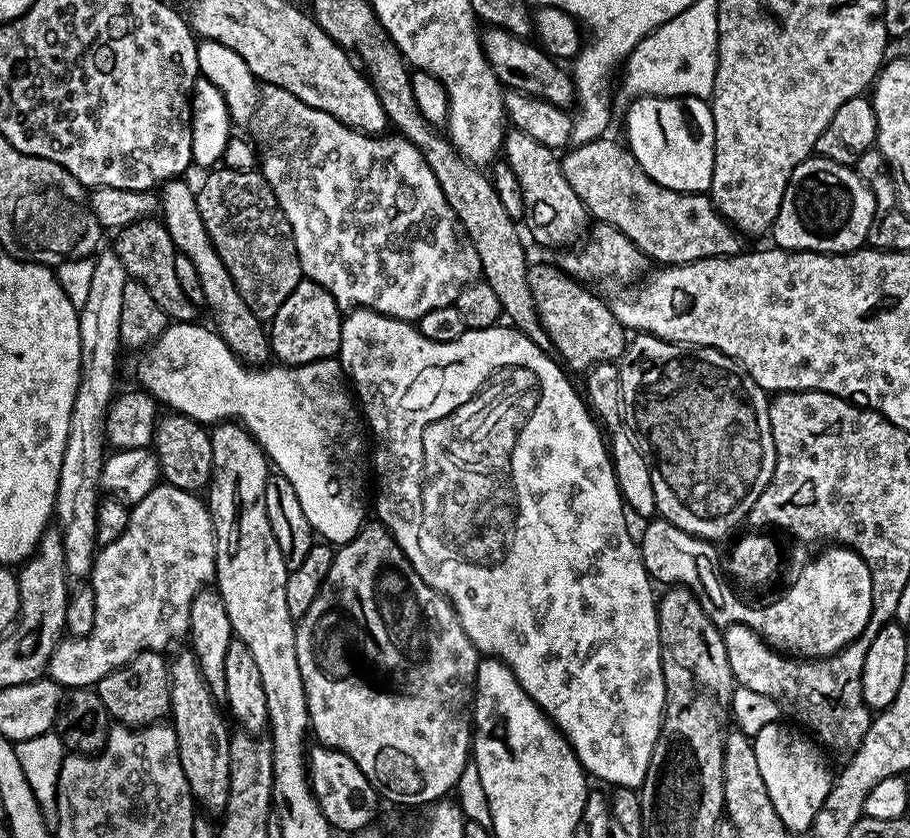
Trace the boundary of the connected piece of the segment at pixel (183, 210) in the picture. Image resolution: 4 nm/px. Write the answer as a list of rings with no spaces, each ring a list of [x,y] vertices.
[[[184,178],[165,180],[159,189],[158,212],[162,217],[165,230],[169,232],[177,253],[190,258],[190,262],[194,262],[194,270],[198,270],[198,282],[202,282],[204,304],[212,311],[211,323],[216,333],[245,364],[267,365],[272,356],[269,333],[262,321],[254,314],[254,310],[246,306],[242,294],[238,294],[238,286],[234,286],[234,278],[230,278],[230,270],[226,270],[222,258],[218,258],[218,250],[214,250],[210,242],[210,234],[206,234],[206,222],[202,222],[202,214],[198,214],[196,192],[186,181],[187,179]]]

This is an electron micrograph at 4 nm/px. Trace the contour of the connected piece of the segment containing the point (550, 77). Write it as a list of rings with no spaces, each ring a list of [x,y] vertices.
[[[488,26],[480,33],[480,45],[486,54],[489,66],[492,67],[494,74],[505,89],[525,92],[534,98],[542,98],[559,108],[568,110],[573,107],[577,99],[573,77],[564,69],[567,67],[549,56],[539,43],[515,36],[506,29]]]

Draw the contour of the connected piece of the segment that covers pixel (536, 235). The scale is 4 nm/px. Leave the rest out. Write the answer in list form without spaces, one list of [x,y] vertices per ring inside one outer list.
[[[512,130],[504,137],[502,156],[514,174],[518,174],[518,182],[522,185],[522,200],[526,202],[523,223],[528,224],[529,234],[538,243],[548,248],[560,248],[570,243],[575,236],[585,235],[590,224],[588,210],[578,194],[574,194],[570,182],[566,182],[566,174],[562,174],[560,160],[553,149],[542,146],[542,142],[530,138],[530,134]]]

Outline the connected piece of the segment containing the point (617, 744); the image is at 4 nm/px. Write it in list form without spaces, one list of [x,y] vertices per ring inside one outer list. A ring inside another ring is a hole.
[[[357,308],[349,311],[342,320],[342,334],[340,335],[340,350],[338,359],[340,367],[344,369],[355,395],[360,395],[359,403],[362,405],[362,416],[370,429],[370,436],[376,439],[376,480],[380,489],[376,492],[376,512],[379,523],[391,532],[398,546],[406,554],[406,558],[432,589],[445,596],[453,610],[462,622],[462,630],[466,630],[466,638],[476,647],[476,651],[488,658],[495,658],[506,665],[518,678],[522,690],[534,698],[534,702],[548,719],[559,728],[568,740],[569,746],[576,751],[580,765],[584,767],[589,777],[597,776],[600,780],[612,784],[616,788],[639,789],[643,784],[654,746],[660,737],[660,724],[664,720],[664,679],[662,678],[662,662],[660,661],[660,614],[658,611],[657,593],[652,593],[654,581],[644,569],[640,557],[640,549],[634,536],[628,533],[628,520],[624,499],[620,497],[616,475],[612,469],[612,457],[606,443],[605,433],[601,425],[594,419],[585,397],[574,385],[568,381],[569,373],[545,349],[539,348],[526,334],[511,326],[497,326],[495,328],[469,328],[462,334],[462,338],[450,342],[434,342],[420,333],[415,323],[399,320],[393,316],[384,316],[373,308]],[[450,408],[464,408],[464,424],[470,424],[470,430],[484,430],[482,444],[492,444],[492,460],[508,460],[508,526],[502,526],[496,544],[494,556],[468,556],[464,548],[474,544],[486,544],[488,536],[480,536],[478,540],[468,540],[456,546],[440,542],[430,532],[428,538],[428,524],[426,524],[426,508],[422,504],[422,494],[418,494],[418,472],[420,472],[420,426],[428,420],[434,420],[446,414]]]

